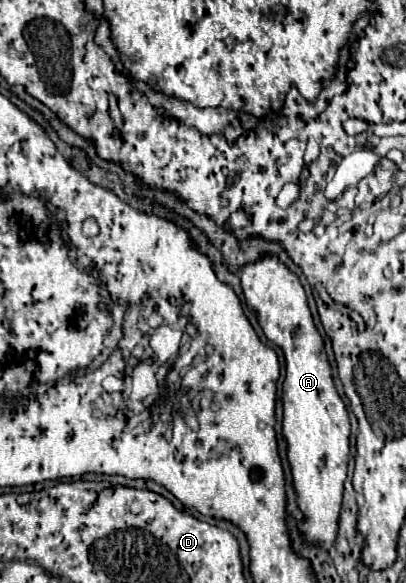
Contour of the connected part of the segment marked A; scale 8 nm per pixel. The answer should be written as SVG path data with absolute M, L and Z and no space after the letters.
M269 254L261 262L243 268L241 286L247 306L257 312L263 334L283 348L287 362L283 384L283 436L287 440L287 458L293 472L297 502L305 514L305 522L299 524L299 530L307 540L315 540L315 544L329 550L337 536L343 482L348 471L347 408L335 390L323 338L313 324L299 278L289 272L277 256Z

